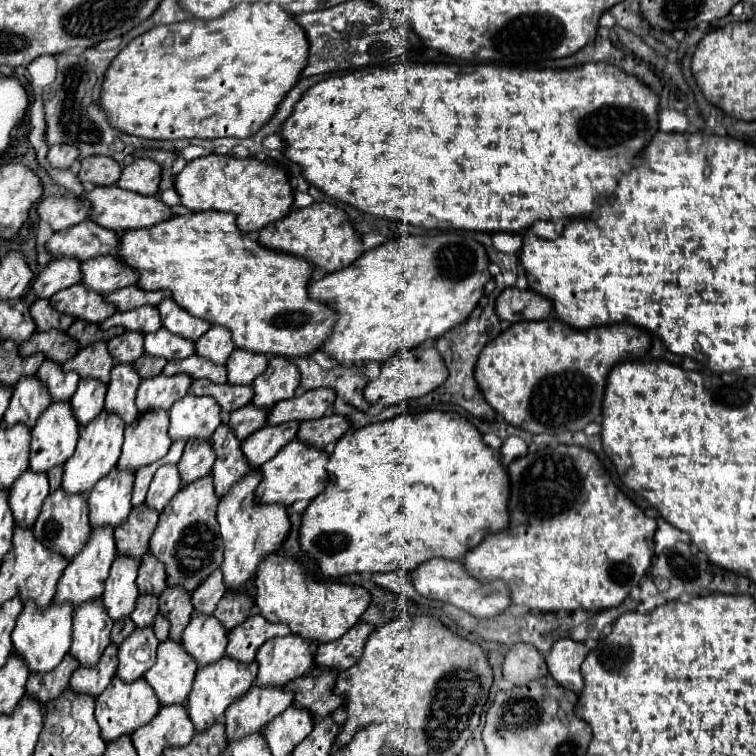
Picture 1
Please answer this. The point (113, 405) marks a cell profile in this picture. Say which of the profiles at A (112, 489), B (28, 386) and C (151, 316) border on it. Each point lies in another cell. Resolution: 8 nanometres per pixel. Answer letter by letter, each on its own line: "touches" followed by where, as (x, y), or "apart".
A: apart
B: apart
C: apart

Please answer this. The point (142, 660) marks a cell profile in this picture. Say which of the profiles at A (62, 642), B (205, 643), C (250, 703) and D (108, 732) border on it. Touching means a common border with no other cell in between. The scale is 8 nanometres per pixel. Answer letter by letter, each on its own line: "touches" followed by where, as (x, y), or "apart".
A: apart
B: apart
C: apart
D: touches (126, 680)

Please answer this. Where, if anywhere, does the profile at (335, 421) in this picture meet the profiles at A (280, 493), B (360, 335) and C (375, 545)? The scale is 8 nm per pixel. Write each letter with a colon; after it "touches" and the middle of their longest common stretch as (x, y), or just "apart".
A: touches (311, 444)
B: apart
C: touches (340, 438)

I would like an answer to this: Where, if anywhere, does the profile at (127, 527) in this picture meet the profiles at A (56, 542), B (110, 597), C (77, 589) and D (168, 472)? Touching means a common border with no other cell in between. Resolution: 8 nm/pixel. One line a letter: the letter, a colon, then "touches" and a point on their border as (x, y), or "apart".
A: apart
B: touches (130, 555)
C: touches (114, 541)
D: touches (151, 507)

